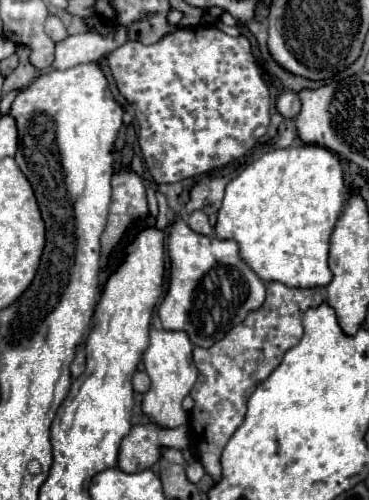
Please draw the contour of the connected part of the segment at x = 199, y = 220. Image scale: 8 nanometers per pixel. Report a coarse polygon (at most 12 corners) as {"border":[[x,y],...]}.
{"border":[[193,211],[187,225],[201,235],[213,235],[203,211]]}

